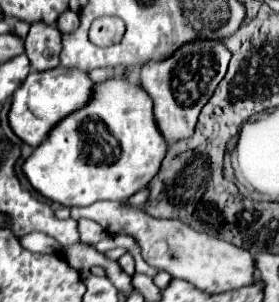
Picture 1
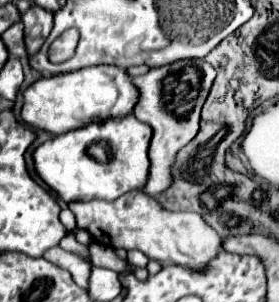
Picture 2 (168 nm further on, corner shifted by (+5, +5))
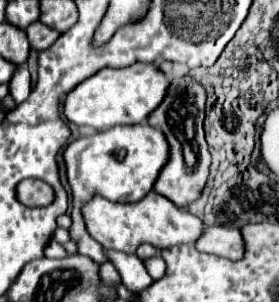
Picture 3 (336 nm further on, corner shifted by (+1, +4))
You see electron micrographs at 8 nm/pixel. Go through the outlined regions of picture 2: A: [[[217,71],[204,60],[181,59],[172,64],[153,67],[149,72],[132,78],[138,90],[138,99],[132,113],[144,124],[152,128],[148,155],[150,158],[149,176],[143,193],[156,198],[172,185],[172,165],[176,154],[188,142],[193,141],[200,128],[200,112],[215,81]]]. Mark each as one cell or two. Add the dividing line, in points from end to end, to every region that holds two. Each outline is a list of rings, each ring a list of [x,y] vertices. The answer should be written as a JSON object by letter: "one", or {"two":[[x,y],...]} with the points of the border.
{"A":"one"}

